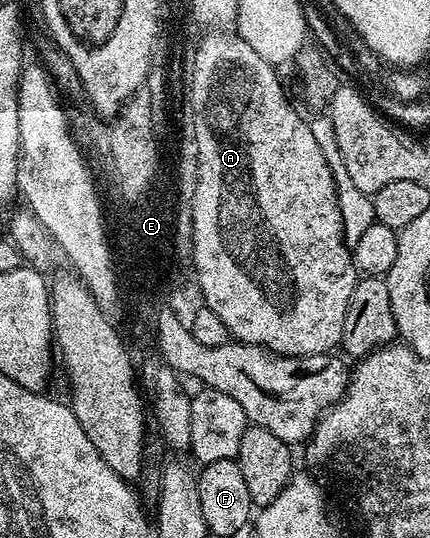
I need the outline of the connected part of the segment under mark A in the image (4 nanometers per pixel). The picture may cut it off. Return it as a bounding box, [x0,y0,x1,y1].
[194,33,360,358]

